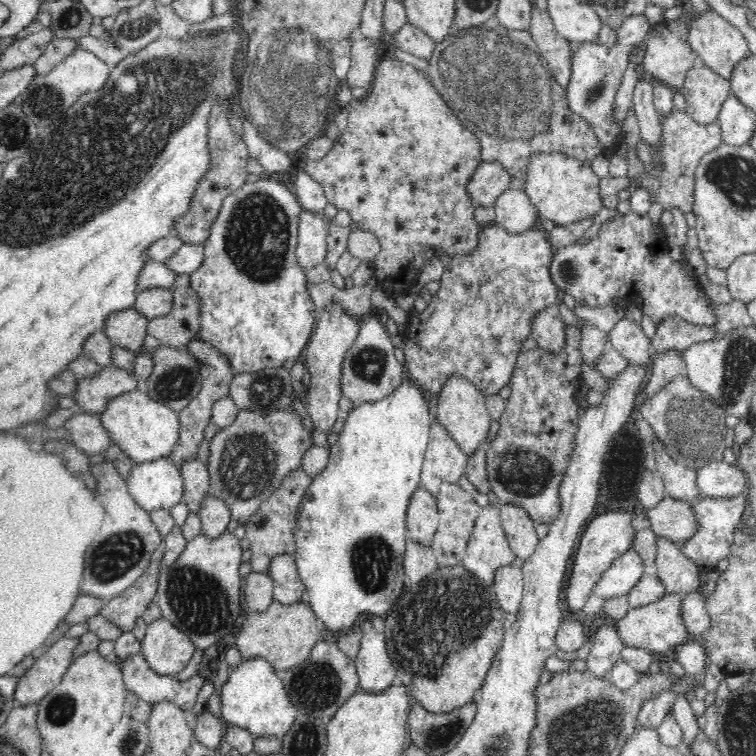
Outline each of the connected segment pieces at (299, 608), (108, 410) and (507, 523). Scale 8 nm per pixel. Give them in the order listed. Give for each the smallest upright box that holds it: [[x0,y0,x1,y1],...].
[[236,599,322,673],[98,388,179,464],[500,503,539,560]]

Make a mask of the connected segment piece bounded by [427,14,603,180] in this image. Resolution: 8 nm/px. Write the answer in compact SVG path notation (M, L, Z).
M495 14L484 24L451 30L435 44L427 60L427 75L450 109L479 140L482 161L500 161L516 178L524 180L525 168L532 151L560 151L582 161L594 159L603 152L589 120L569 108L567 90L559 85L553 73L542 61L542 53L533 43L529 31L509 31L498 24Z

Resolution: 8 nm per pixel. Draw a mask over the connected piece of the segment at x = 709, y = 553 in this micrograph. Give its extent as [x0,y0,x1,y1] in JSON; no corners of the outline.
[679,494,747,575]

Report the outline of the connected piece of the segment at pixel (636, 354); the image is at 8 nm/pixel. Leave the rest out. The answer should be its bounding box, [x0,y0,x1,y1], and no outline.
[608,318,650,369]

